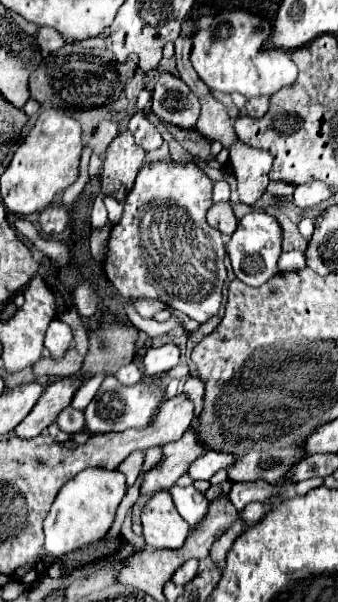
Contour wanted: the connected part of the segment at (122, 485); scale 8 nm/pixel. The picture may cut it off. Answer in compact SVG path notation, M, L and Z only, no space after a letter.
M86 468L70 478L58 492L50 514L44 520L44 554L48 558L60 558L68 552L84 548L92 542L102 540L116 516L116 510L126 494L126 478L118 470Z

